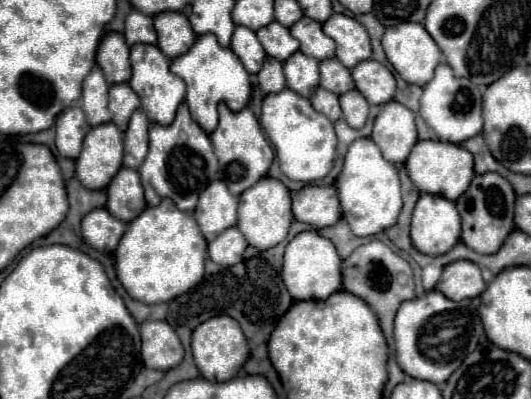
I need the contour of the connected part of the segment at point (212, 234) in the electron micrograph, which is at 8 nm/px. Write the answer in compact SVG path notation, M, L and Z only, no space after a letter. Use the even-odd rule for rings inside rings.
M221 181L209 183L201 193L193 217L207 241L213 241L225 229L237 225L237 203L239 199L231 195Z

